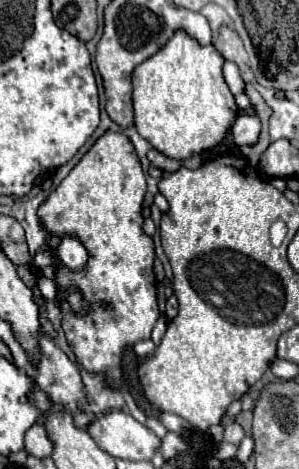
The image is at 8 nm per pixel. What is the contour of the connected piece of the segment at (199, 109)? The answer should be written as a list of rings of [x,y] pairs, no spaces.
[[[177,29],[173,37],[167,41],[167,45],[159,49],[159,53],[151,55],[133,71],[133,109],[135,109],[135,127],[139,135],[145,137],[157,151],[177,161],[189,159],[193,153],[201,153],[219,145],[239,113],[235,97],[223,79],[223,63],[225,57],[217,51],[213,43],[201,45],[189,33]]]

